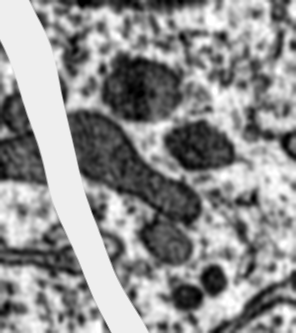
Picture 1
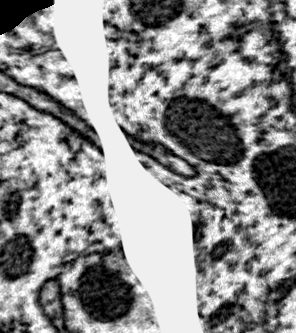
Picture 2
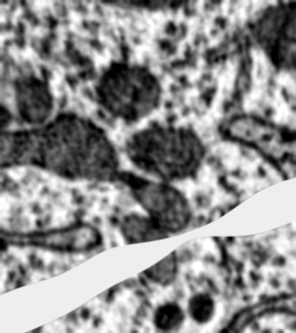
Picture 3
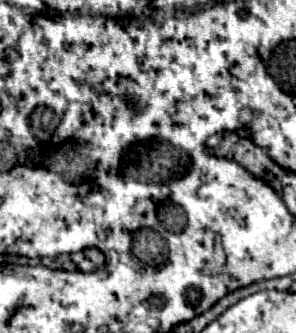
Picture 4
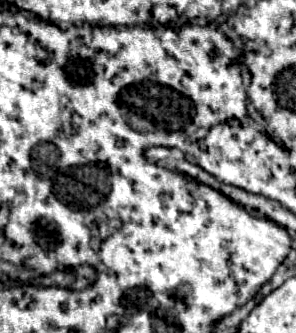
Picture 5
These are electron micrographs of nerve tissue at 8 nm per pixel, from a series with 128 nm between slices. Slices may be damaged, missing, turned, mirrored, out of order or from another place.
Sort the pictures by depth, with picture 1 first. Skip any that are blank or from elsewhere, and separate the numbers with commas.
1, 3, 4, 5, 2

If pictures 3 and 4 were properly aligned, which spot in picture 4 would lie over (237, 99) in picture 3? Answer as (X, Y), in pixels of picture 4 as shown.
(243, 112)

